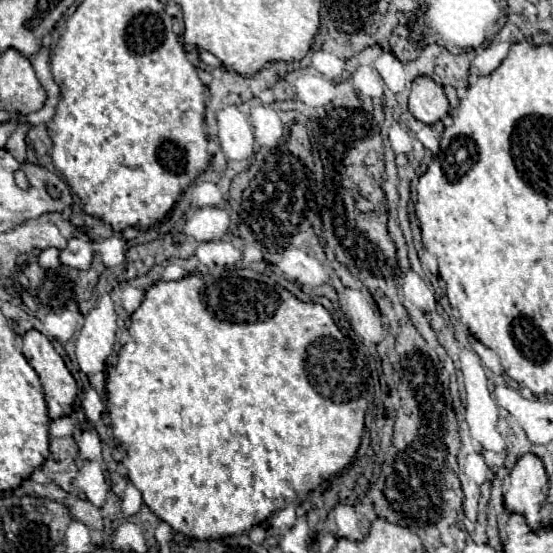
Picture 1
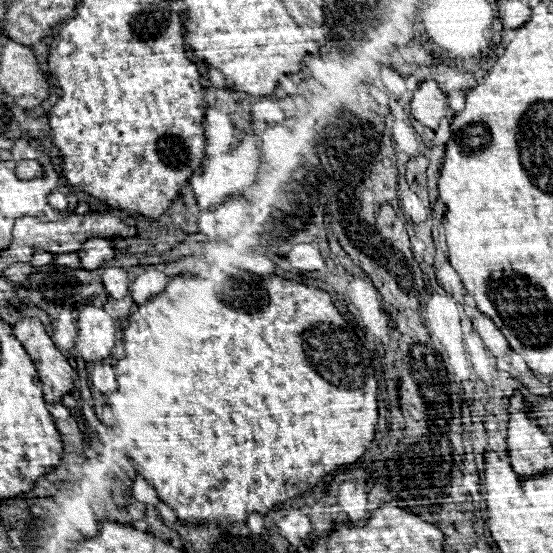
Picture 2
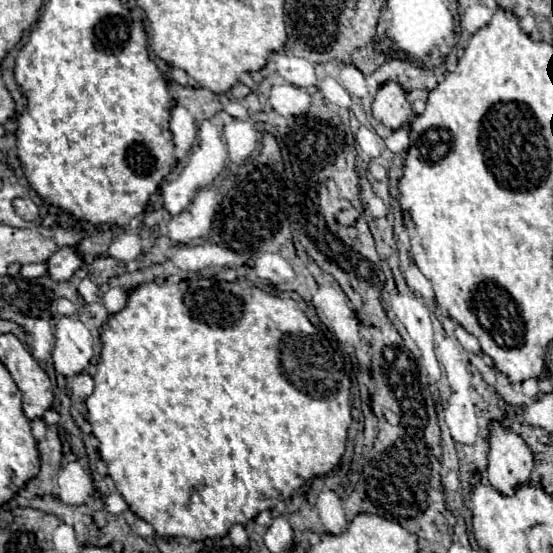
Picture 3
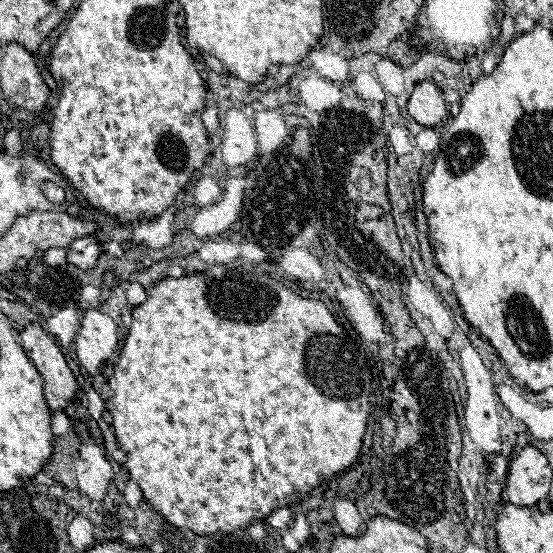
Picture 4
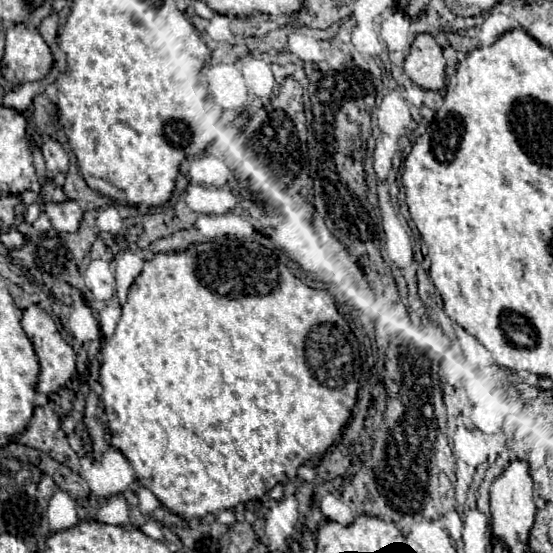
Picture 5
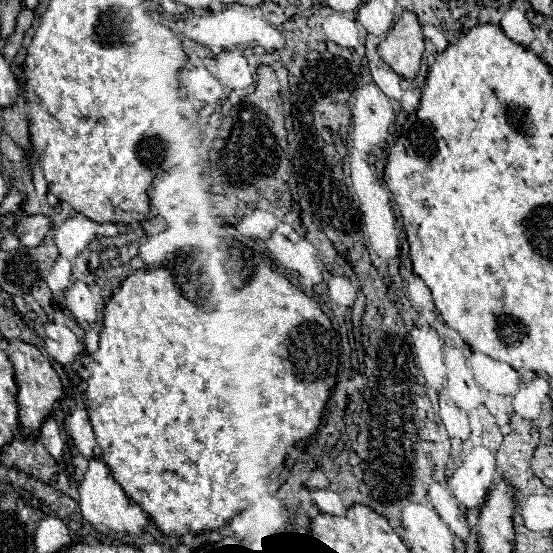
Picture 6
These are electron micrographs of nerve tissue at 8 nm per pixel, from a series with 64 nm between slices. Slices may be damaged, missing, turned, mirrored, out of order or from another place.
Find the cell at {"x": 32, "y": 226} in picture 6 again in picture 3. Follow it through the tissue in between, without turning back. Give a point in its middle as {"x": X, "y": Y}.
{"x": 66, "y": 262}

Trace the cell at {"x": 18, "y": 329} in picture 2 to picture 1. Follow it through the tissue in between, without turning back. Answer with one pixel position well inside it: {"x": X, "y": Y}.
{"x": 59, "y": 386}

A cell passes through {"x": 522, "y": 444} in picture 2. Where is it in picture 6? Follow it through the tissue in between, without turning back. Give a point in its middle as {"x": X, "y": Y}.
{"x": 496, "y": 532}

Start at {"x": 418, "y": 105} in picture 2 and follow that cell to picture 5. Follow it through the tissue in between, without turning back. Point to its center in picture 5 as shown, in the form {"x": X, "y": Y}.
{"x": 425, "y": 62}

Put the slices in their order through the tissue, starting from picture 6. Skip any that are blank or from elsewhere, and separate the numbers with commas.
6, 5, 1, 4, 3, 2

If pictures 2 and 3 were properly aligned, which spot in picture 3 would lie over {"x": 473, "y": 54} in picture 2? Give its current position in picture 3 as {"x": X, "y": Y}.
{"x": 433, "y": 56}

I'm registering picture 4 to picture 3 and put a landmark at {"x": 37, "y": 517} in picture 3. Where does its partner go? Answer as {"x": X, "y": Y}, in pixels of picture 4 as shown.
{"x": 55, "y": 503}

